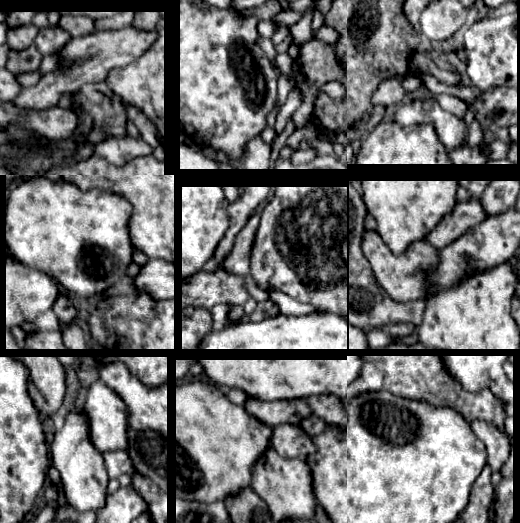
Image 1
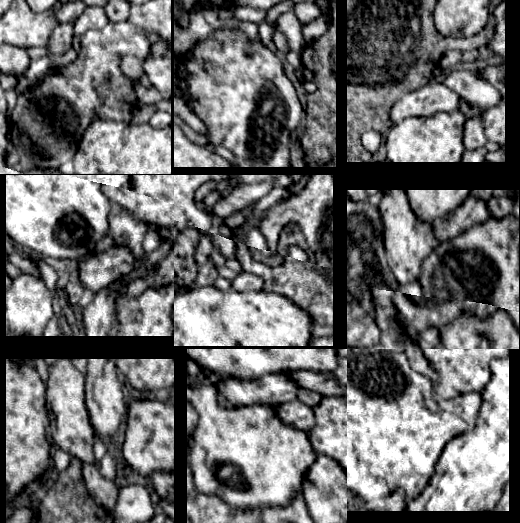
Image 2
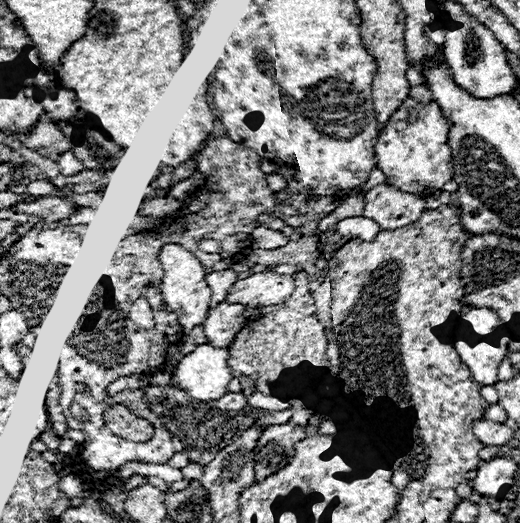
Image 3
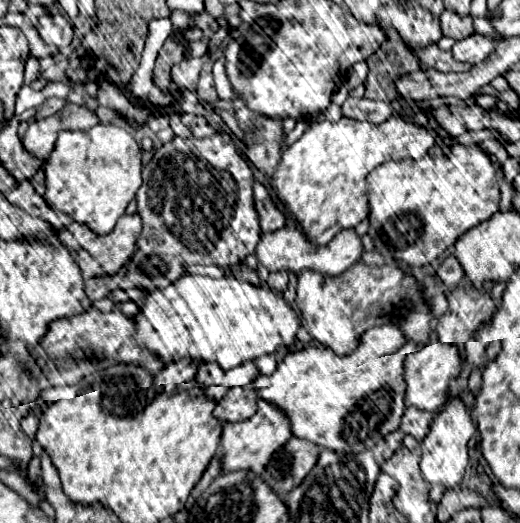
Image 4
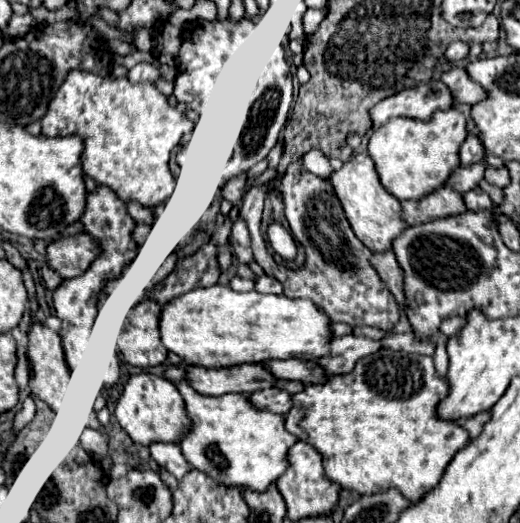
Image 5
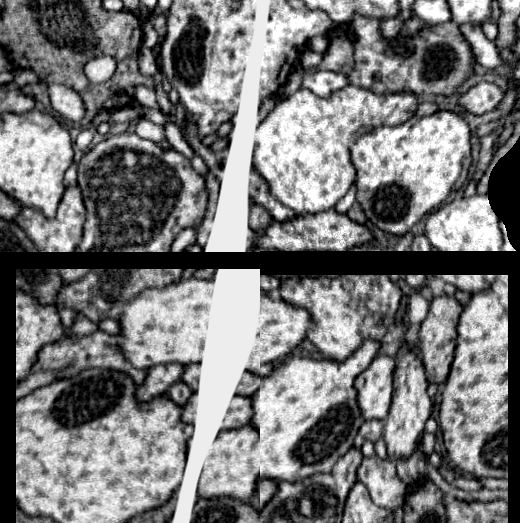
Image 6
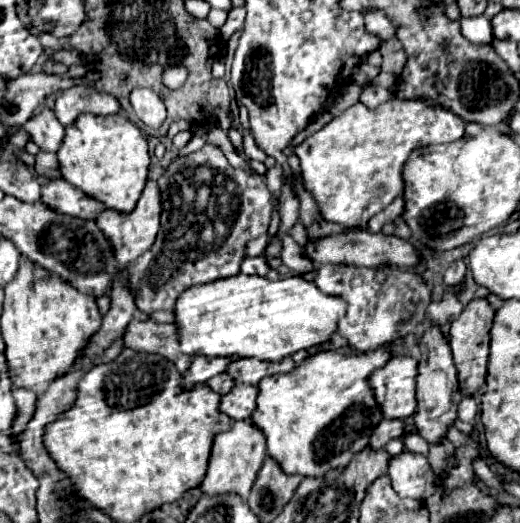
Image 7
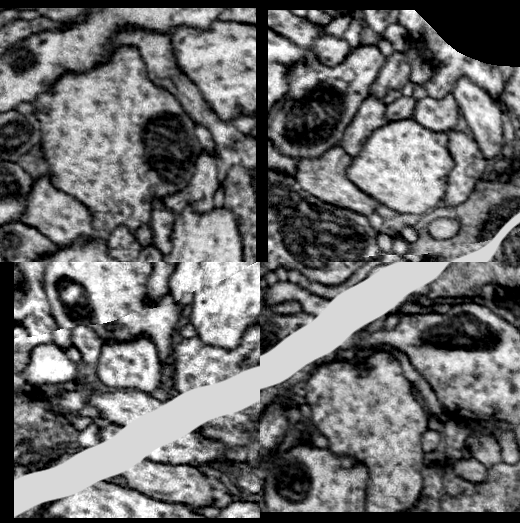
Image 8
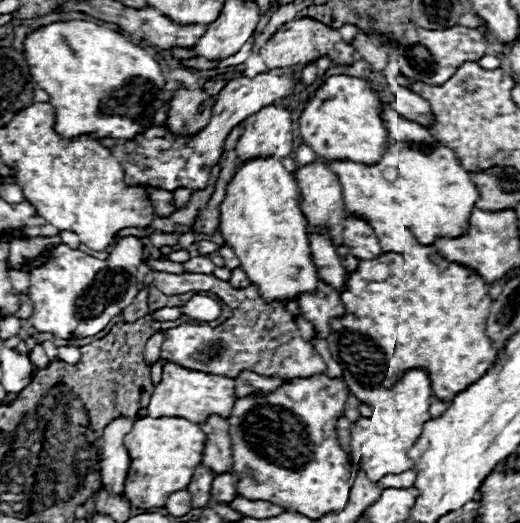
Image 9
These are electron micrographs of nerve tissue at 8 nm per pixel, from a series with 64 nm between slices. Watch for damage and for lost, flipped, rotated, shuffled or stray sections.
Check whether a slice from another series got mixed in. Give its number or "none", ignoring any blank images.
3

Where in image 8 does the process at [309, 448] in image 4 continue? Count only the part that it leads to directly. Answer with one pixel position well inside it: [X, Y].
[20, 245]

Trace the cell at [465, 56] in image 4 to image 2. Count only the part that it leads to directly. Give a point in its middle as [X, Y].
[12, 60]

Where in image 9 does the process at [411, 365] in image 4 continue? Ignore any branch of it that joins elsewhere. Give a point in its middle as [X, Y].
[345, 118]

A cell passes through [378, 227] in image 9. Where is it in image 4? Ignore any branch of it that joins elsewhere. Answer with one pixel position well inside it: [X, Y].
[344, 397]

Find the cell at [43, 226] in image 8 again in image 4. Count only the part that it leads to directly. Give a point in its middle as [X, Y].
[248, 445]

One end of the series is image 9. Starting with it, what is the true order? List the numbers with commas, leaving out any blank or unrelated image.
9, 5, 2, 8, 7, 6, 1, 4

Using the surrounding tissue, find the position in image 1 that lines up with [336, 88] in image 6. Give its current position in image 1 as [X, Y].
[113, 151]

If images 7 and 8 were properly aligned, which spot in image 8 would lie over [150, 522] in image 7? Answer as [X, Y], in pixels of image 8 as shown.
[24, 128]

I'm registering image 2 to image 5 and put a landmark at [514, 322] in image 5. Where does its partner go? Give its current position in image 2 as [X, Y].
[496, 340]

